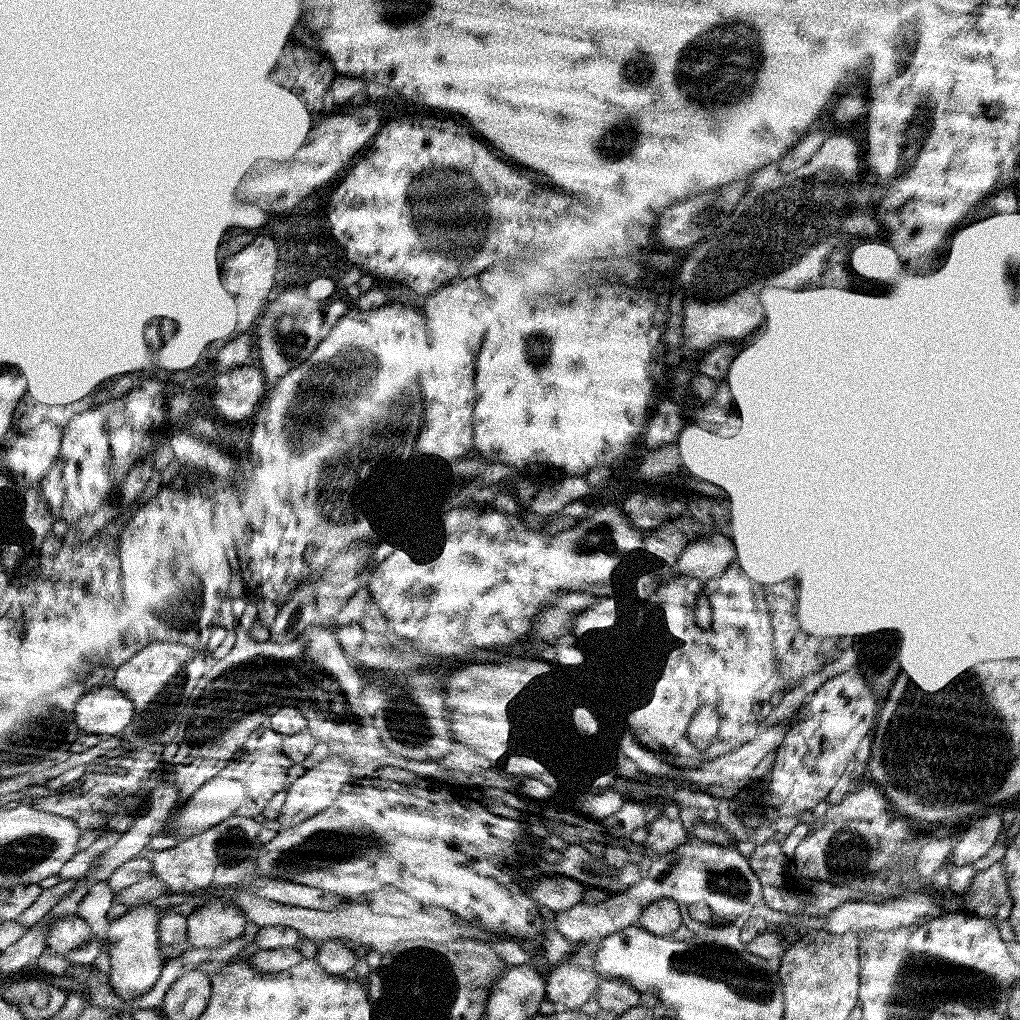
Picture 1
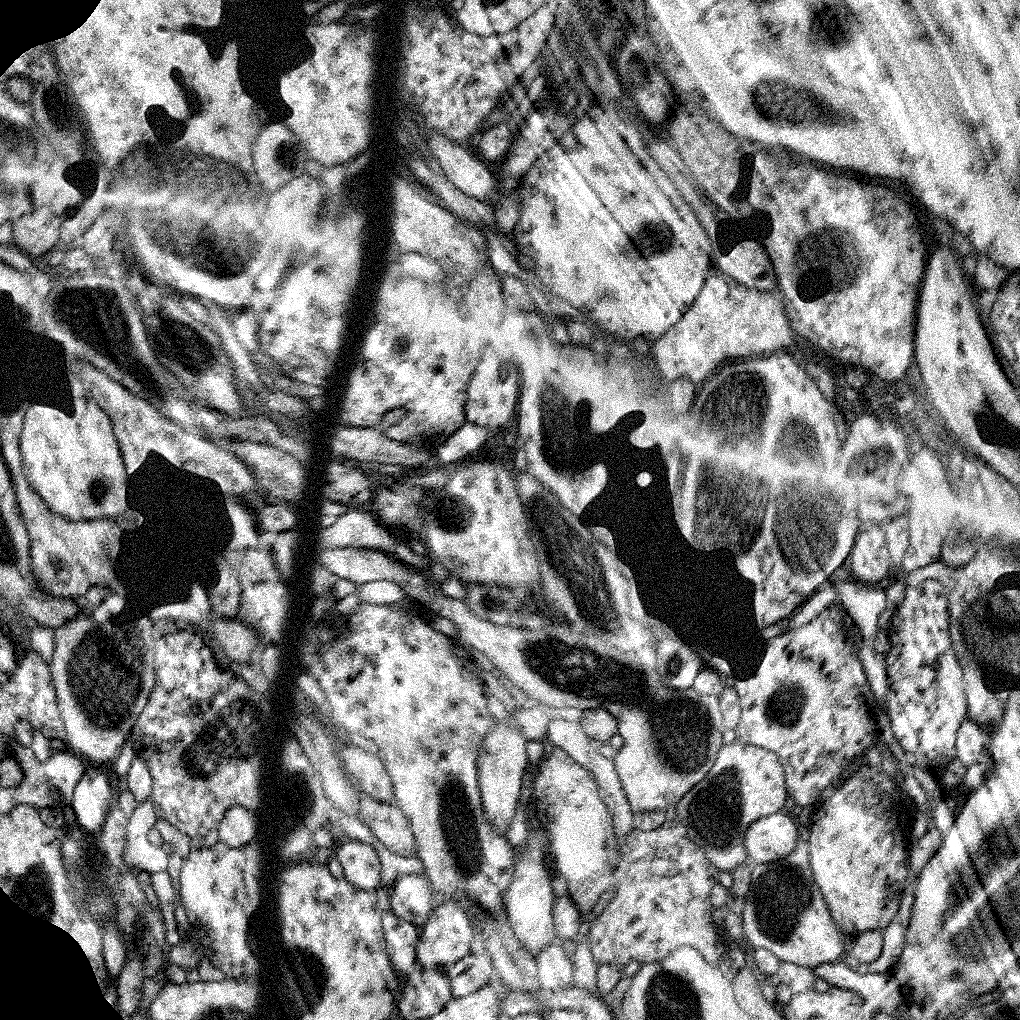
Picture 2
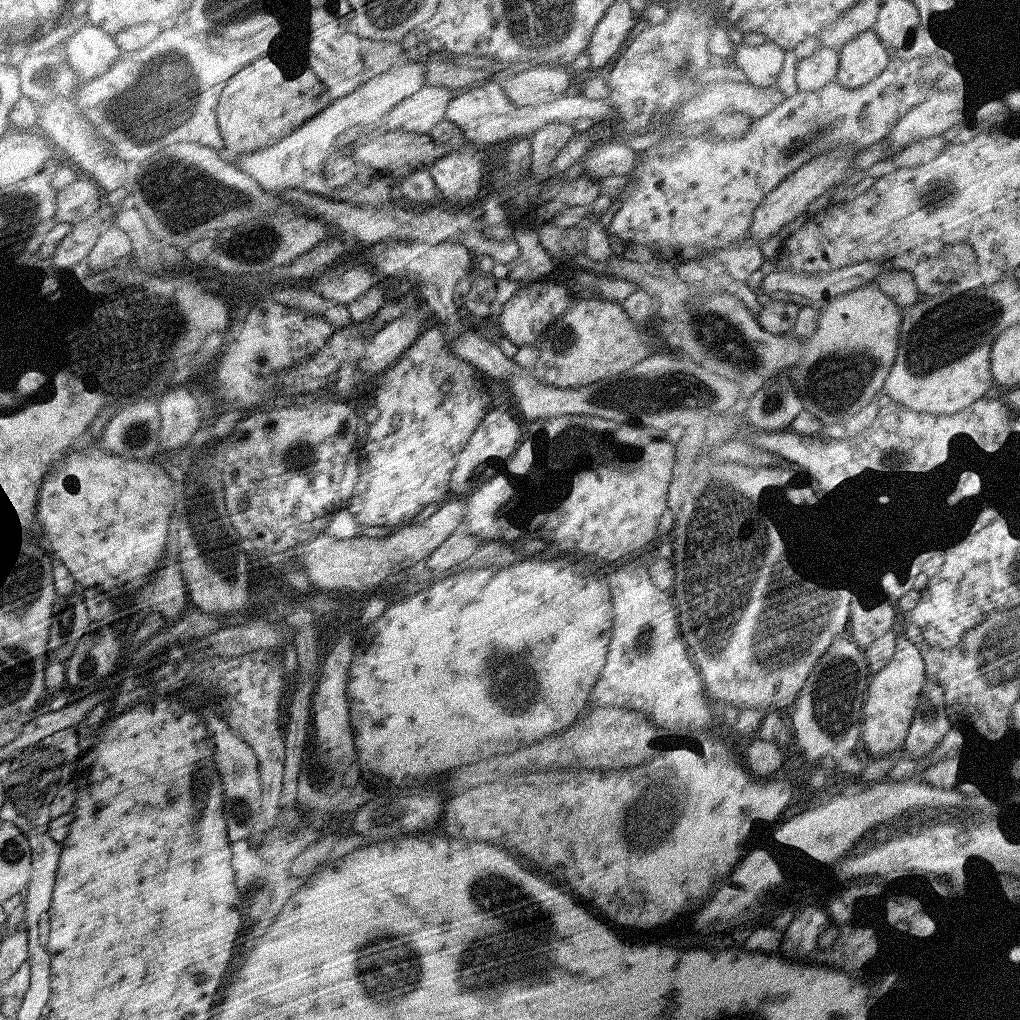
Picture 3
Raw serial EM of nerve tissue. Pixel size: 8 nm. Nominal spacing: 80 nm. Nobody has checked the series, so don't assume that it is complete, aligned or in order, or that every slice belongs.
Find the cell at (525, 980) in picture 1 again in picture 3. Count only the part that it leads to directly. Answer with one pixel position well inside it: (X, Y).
(611, 33)

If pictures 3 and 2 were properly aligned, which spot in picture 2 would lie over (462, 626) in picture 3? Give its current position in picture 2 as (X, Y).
(573, 254)

